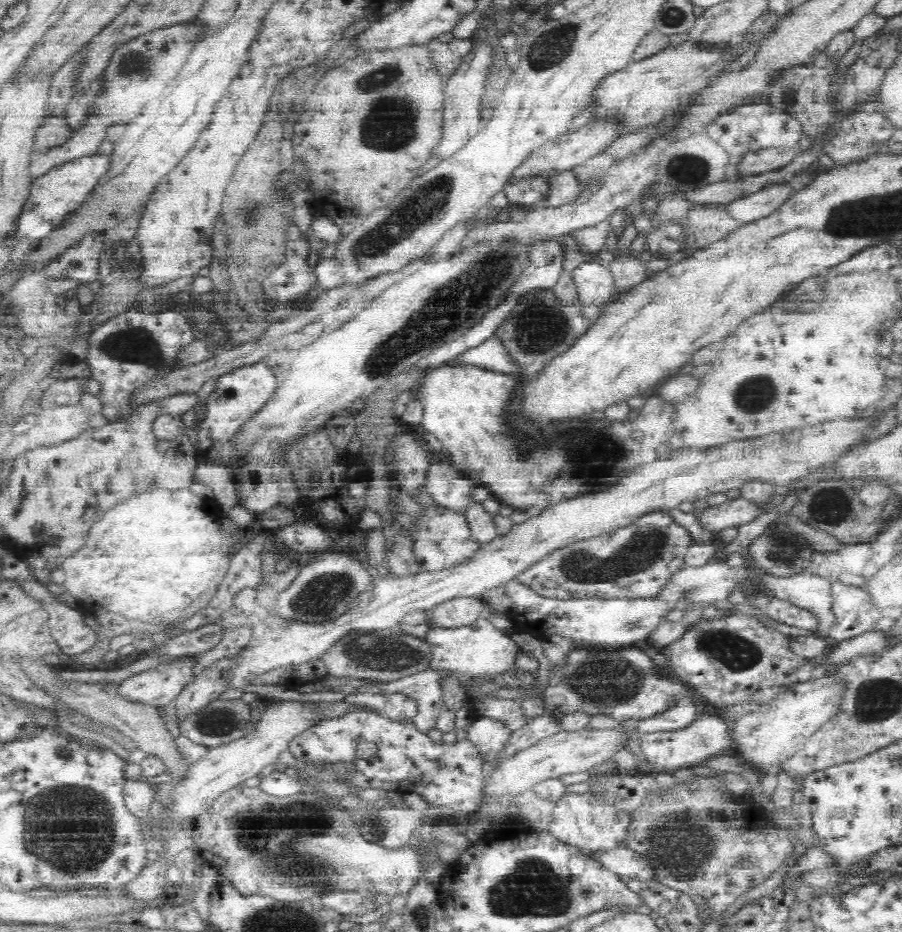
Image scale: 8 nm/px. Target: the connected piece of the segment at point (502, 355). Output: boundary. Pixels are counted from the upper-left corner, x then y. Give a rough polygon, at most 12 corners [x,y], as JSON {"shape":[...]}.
{"shape":[[496,335],[450,361],[517,376]]}

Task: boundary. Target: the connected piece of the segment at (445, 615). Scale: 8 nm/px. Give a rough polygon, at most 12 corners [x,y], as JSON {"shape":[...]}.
{"shape":[[460,597],[428,613],[431,625],[459,628],[490,614],[478,598]]}

